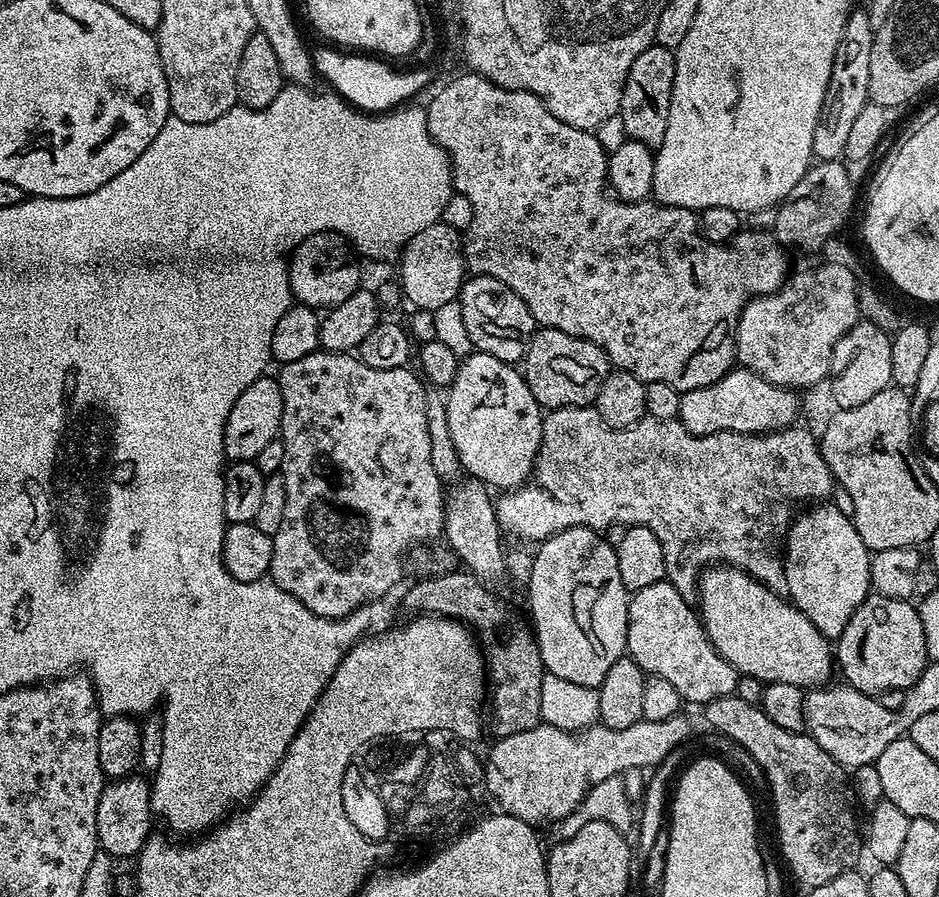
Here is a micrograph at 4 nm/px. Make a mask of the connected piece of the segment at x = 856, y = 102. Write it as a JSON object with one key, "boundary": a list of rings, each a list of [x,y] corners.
{"boundary":[[[853,10],[848,16],[846,26],[842,30],[842,38],[838,42],[838,50],[834,54],[834,66],[830,70],[830,80],[824,99],[824,108],[820,112],[820,121],[814,130],[812,155],[817,161],[840,160],[846,150],[846,138],[850,136],[850,126],[854,126],[854,118],[862,114],[868,105],[870,88],[870,46],[874,29],[867,11]]]}

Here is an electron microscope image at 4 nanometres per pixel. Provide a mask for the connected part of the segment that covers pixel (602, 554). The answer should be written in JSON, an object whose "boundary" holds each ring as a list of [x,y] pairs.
{"boundary":[[[595,528],[562,530],[537,547],[540,549],[528,572],[528,608],[532,611],[530,627],[536,634],[545,673],[594,689],[599,689],[610,666],[614,666],[614,662],[625,655],[630,599],[630,593],[622,582],[622,574],[618,574],[615,547],[611,543],[607,544],[600,536],[603,535]]]}

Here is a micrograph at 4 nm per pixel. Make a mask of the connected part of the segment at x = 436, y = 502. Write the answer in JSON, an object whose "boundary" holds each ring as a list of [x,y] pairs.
{"boundary":[[[317,350],[298,358],[298,362],[279,365],[278,379],[282,390],[282,422],[279,439],[284,444],[282,466],[279,475],[286,482],[286,511],[282,513],[282,526],[278,526],[272,537],[272,557],[268,567],[268,576],[275,587],[281,588],[286,596],[298,598],[306,610],[331,620],[342,620],[355,608],[371,604],[374,600],[387,597],[388,591],[395,586],[406,572],[406,557],[411,549],[427,545],[435,536],[444,531],[445,487],[431,465],[430,433],[426,422],[426,391],[421,377],[411,367],[394,370],[374,370],[360,361],[359,355],[347,352],[326,352]]]}

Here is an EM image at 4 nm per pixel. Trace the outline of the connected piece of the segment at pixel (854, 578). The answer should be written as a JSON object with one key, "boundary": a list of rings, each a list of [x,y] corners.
{"boundary":[[[820,502],[809,512],[801,511],[788,527],[784,577],[787,599],[818,626],[829,642],[835,642],[846,630],[846,622],[850,622],[854,610],[870,595],[872,562],[851,515],[828,503],[832,502]]]}

